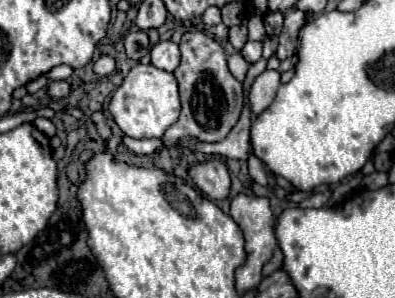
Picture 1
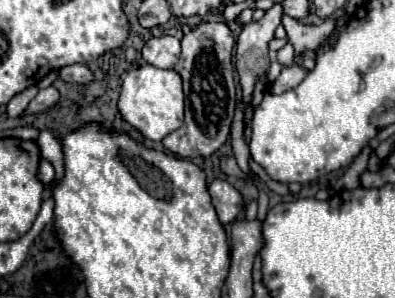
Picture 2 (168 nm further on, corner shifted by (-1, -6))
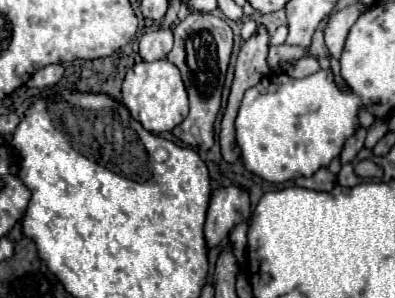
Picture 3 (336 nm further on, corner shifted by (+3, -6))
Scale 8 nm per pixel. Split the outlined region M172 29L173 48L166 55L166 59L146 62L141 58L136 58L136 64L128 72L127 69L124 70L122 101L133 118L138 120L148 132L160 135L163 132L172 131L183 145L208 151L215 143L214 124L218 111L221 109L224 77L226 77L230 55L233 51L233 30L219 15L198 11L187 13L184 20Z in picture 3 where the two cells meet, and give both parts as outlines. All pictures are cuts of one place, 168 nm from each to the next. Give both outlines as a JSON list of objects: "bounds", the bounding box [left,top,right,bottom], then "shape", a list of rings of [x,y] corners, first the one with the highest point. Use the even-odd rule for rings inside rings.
[{"bounds":[166,11,233,151],"shape":[[[192,11],[173,28],[173,48],[166,55],[180,70],[189,98],[189,114],[172,129],[183,145],[208,151],[215,143],[214,124],[221,109],[222,87],[230,62],[233,30],[217,14]]]},{"bounds":[121,58,189,135],"shape":[[[141,58],[136,60],[128,72],[124,70],[121,89],[123,104],[148,132],[156,135],[171,132],[189,114],[189,98],[180,70],[168,59],[154,62],[146,62]]]}]

